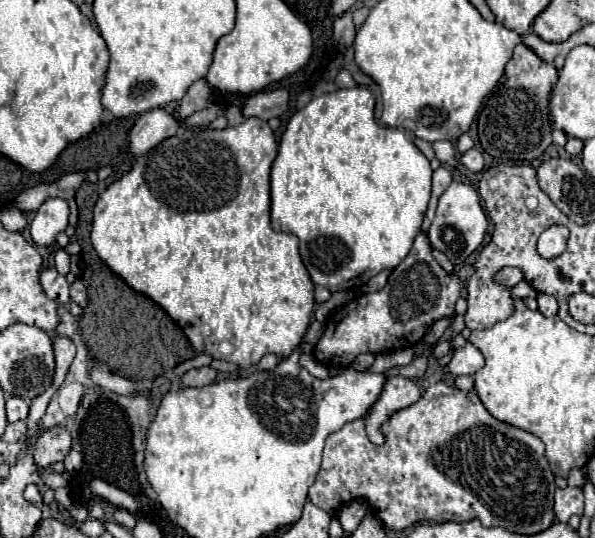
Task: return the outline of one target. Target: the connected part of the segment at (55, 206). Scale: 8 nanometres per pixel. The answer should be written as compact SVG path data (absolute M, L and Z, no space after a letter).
M47 199L35 213L29 223L31 239L39 247L49 247L55 243L57 235L63 233L69 225L69 207L63 199Z

